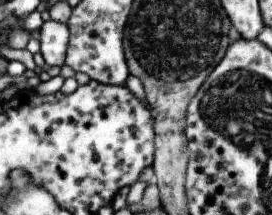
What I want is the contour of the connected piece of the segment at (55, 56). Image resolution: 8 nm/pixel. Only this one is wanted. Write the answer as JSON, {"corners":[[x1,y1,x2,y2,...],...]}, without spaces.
{"corners":[[47,20,39,29,39,53,47,66,64,64,64,54,68,43,68,28,66,23]]}

